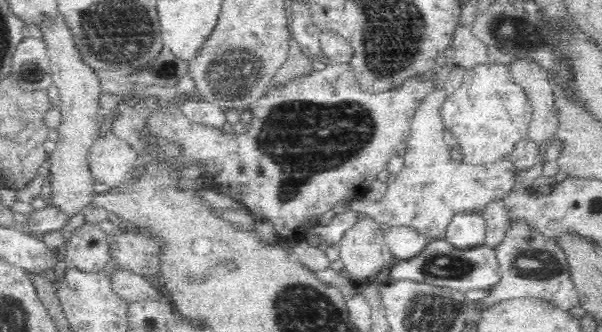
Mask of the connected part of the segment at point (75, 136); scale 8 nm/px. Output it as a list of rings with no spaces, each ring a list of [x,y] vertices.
[[[45,21],[44,29],[40,29],[43,35],[44,42],[48,43],[48,55],[51,61],[51,72],[53,75],[53,84],[59,89],[60,103],[61,103],[61,120],[57,125],[57,143],[55,149],[48,155],[50,162],[50,187],[52,190],[52,195],[50,195],[49,205],[59,209],[68,220],[78,213],[86,213],[87,210],[91,207],[94,197],[96,197],[96,191],[94,191],[94,185],[98,181],[94,178],[91,168],[91,156],[90,149],[92,145],[98,141],[100,137],[100,121],[101,116],[98,115],[98,109],[100,109],[100,95],[103,93],[100,88],[100,82],[98,76],[96,76],[93,71],[82,63],[78,61],[76,57],[76,49],[72,49],[72,37],[68,35],[68,31],[64,29],[64,22],[58,21],[50,22]]]

